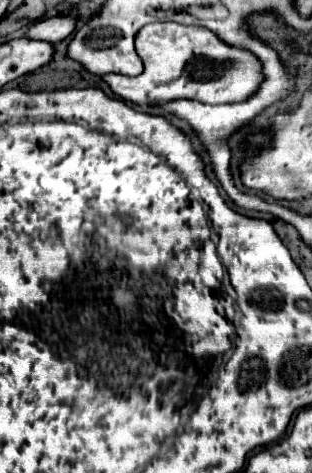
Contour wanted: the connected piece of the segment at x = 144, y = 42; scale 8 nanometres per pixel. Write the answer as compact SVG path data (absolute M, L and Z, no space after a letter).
M153 22L149 26L143 26L143 30L137 34L135 49L144 66L143 74L129 77L120 74L107 74L103 80L111 86L111 90L137 106L161 106L165 102L173 100L195 100L205 104L233 104L243 102L245 98L253 96L261 82L265 80L263 64L261 60L247 48L237 48L227 44L225 40L217 38L209 28L203 26L183 26L177 22Z

